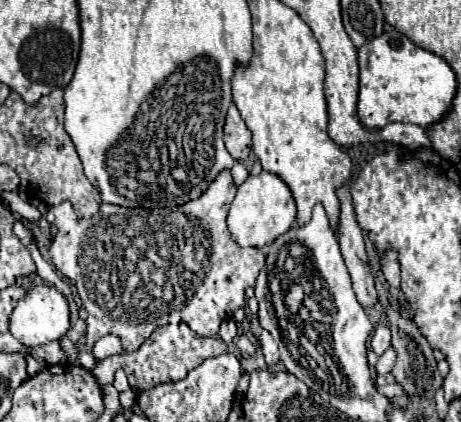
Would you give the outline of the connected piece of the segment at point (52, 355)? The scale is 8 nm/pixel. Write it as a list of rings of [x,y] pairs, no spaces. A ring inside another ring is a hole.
[[[53,341],[53,343],[47,343],[47,345],[41,345],[41,347],[31,347],[35,351],[37,357],[49,361],[49,363],[63,363],[65,361],[65,355],[59,347],[59,341]]]

